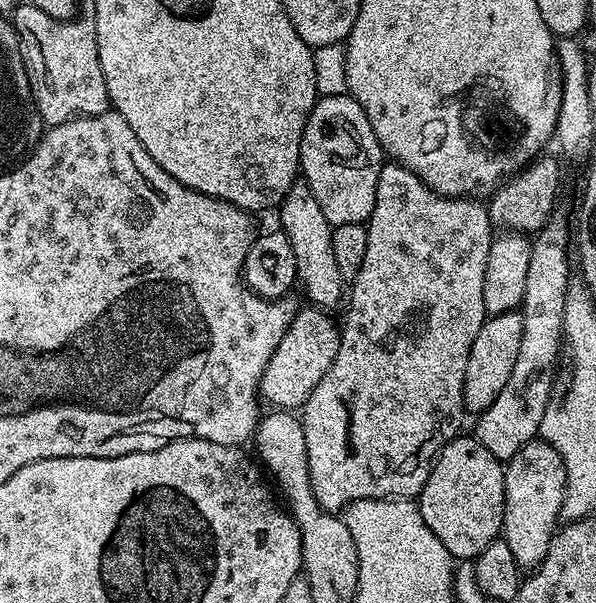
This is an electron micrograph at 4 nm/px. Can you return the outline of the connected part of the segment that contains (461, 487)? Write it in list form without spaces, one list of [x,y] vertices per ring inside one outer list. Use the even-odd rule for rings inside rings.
[[[457,437],[452,439],[436,456],[432,464],[432,472],[424,488],[420,490],[418,502],[422,521],[446,545],[448,552],[457,560],[475,560],[477,555],[482,554],[486,545],[490,545],[495,539],[501,538],[504,529],[504,469],[505,464],[486,449],[475,437]]]

